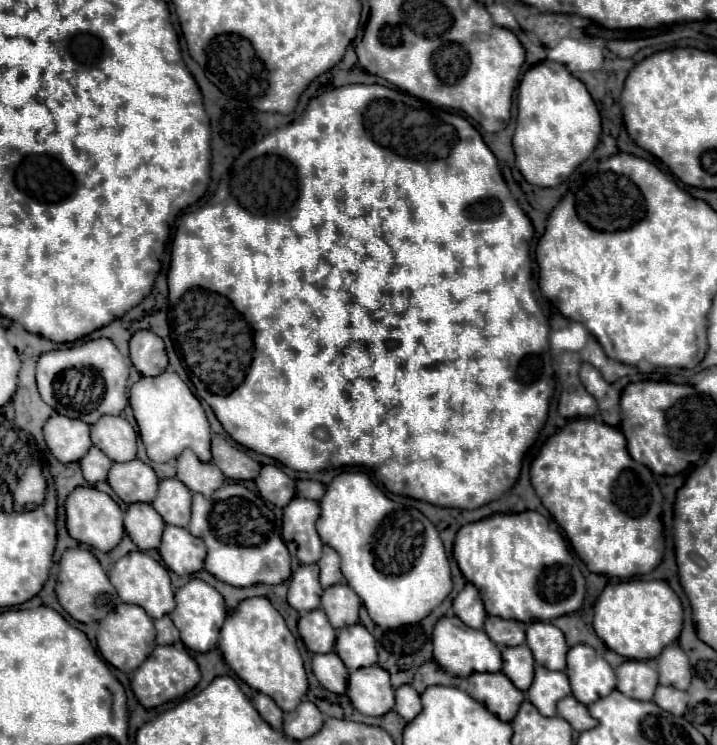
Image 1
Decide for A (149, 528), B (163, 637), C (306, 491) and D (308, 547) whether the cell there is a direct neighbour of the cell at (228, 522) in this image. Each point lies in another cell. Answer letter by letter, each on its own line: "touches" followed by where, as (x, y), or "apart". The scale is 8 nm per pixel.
A: apart
B: apart
C: apart
D: touches (281, 536)

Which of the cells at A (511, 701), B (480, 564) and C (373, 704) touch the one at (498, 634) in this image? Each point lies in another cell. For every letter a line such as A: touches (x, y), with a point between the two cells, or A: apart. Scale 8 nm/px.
A: apart
B: touches (507, 619)
C: apart

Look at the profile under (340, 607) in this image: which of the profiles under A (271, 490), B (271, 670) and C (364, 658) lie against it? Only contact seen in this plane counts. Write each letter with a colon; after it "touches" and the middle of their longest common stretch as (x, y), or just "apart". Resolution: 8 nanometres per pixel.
A: apart
B: apart
C: touches (347, 626)

